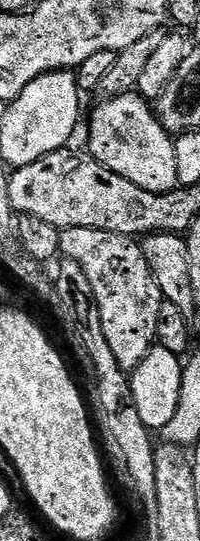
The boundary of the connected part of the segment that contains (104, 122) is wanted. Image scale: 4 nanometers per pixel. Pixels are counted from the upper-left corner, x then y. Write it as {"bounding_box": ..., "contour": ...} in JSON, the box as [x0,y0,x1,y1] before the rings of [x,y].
{"bounding_box":[87,92,179,194],"contour":[[[138,92],[127,94],[112,94],[102,99],[104,102],[91,114],[91,131],[87,134],[89,153],[98,162],[105,164],[117,176],[125,176],[125,180],[133,180],[137,188],[145,188],[149,192],[164,194],[179,186],[177,180],[177,159],[173,148],[175,138],[168,134],[166,128],[159,122],[159,115],[155,113],[152,103]]]}

